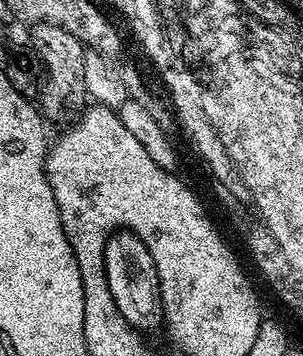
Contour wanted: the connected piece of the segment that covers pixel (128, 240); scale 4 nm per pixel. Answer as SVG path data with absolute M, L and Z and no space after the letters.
M119 230L106 241L104 248L104 268L108 288L112 292L112 300L116 300L116 308L120 308L120 316L128 320L128 324L139 332L154 330L163 325L162 293L158 283L156 264L144 248L144 242L130 230Z

